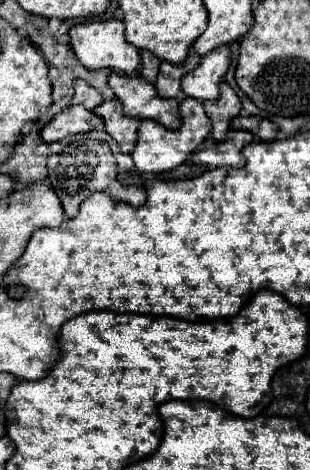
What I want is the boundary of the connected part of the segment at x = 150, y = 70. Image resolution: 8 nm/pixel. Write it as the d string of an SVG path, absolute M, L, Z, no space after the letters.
M142 50L142 76L148 80L148 82L156 82L156 74L160 70L160 58L156 58L152 52L148 50Z

